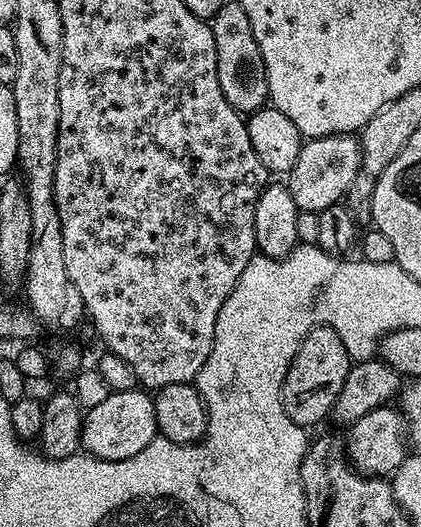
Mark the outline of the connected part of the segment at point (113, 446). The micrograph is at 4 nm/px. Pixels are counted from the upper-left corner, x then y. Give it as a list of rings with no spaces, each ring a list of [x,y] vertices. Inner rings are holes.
[[[137,388],[126,392],[109,392],[102,404],[86,411],[80,444],[83,453],[91,454],[94,458],[126,460],[130,456],[138,456],[138,452],[142,452],[142,448],[146,448],[157,436],[153,395]]]

